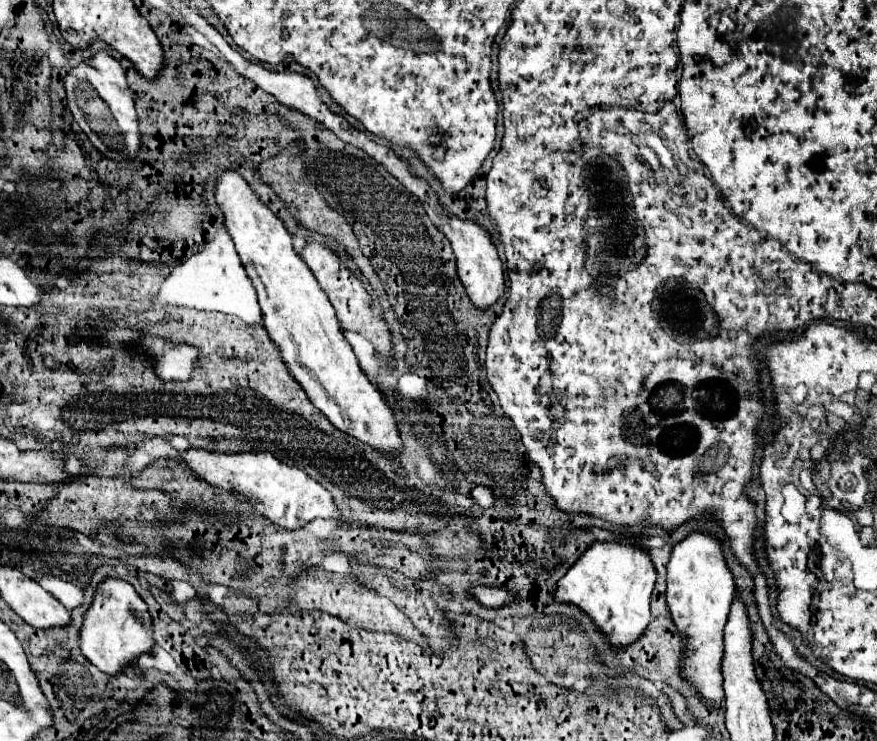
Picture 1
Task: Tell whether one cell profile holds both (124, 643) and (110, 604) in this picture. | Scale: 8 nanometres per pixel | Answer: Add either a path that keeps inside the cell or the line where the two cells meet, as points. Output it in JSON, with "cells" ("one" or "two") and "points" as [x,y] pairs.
{"cells":"one","points":[[121,633]]}

